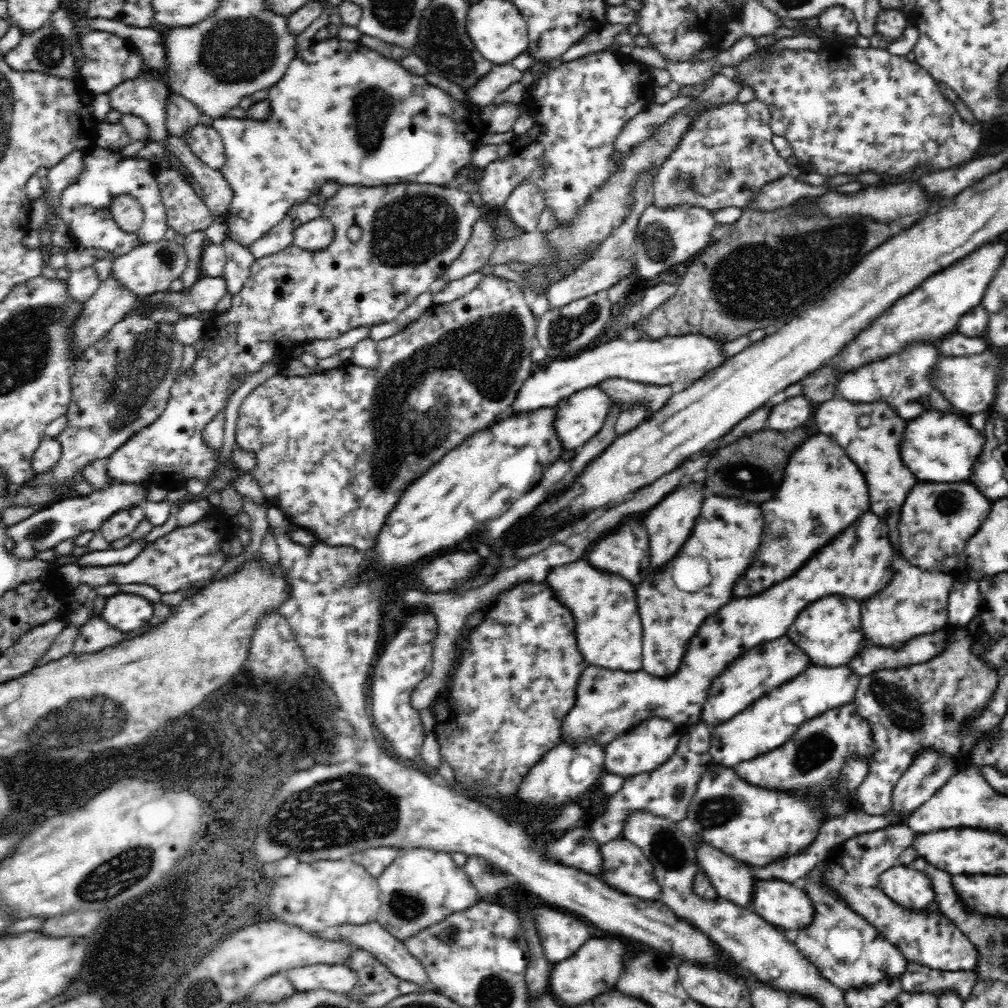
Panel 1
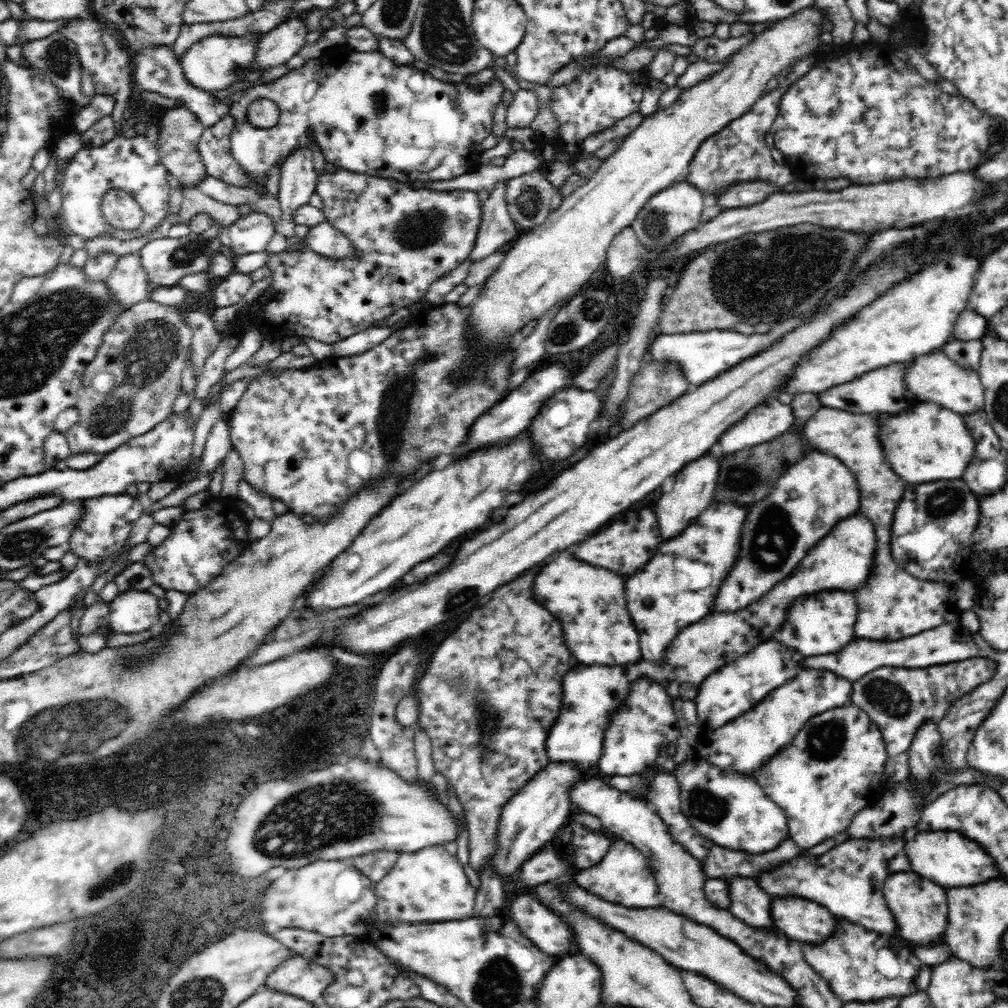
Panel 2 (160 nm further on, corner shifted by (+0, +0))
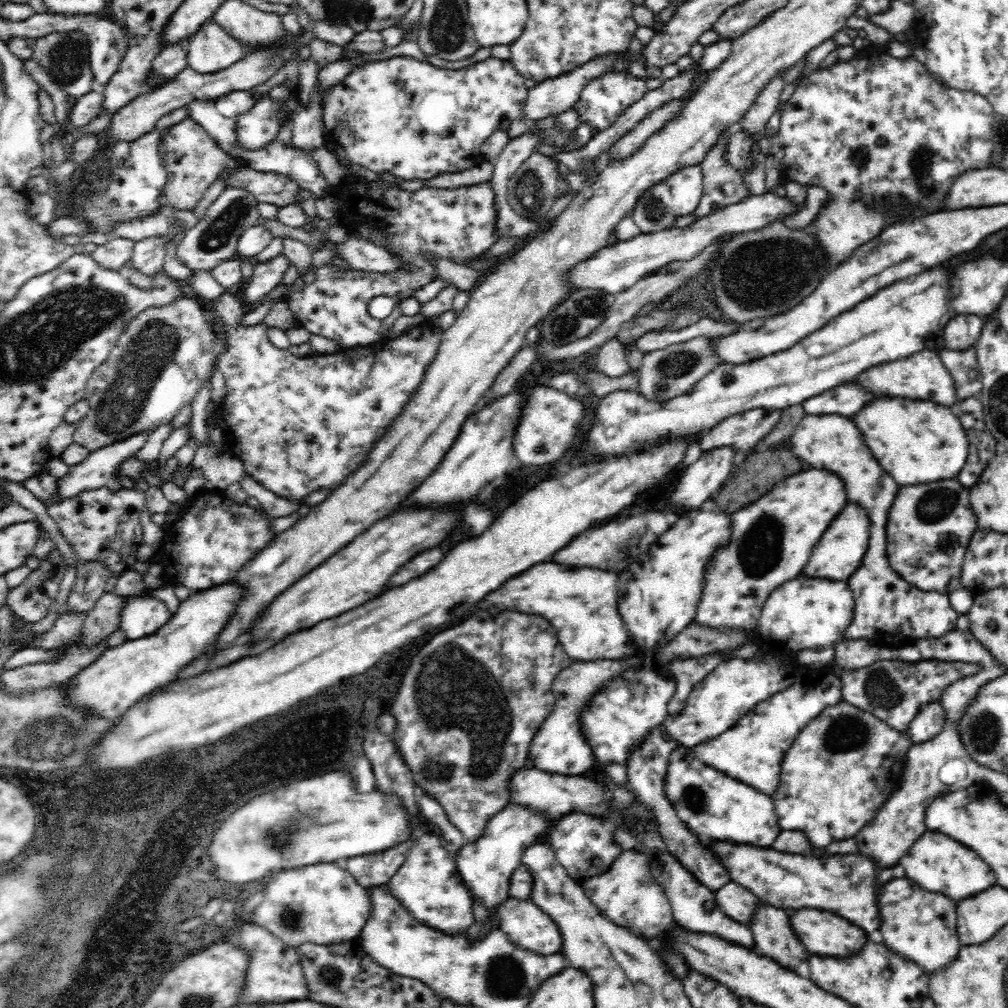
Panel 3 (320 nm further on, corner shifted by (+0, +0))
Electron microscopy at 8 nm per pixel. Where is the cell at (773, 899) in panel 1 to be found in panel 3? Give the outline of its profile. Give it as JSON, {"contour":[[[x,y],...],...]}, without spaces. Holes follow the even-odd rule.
{"contour":[[[803,908],[789,912],[791,928],[812,955],[823,957],[849,957],[859,953],[872,937],[862,928],[850,923],[846,918],[822,909]]]}

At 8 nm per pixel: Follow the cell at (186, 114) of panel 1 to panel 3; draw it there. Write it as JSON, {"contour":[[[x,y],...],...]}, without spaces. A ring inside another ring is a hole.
{"contour":[[[192,117],[168,127],[162,134],[160,148],[167,158],[167,180],[163,196],[168,199],[170,208],[193,211],[206,190],[218,178],[219,172],[226,168],[226,151]]]}

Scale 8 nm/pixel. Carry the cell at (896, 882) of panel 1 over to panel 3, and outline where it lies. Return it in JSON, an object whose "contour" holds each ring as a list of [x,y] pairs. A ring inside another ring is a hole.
{"contour":[[[892,879],[880,888],[877,896],[881,928],[876,937],[888,951],[921,965],[928,978],[939,969],[946,968],[958,956],[963,944],[957,934],[957,903],[949,897],[924,890],[912,879]]]}

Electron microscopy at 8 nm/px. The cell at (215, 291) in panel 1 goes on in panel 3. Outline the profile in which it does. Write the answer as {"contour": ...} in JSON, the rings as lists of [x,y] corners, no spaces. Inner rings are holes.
{"contour":[[[278,254],[272,260],[253,266],[252,278],[244,284],[240,296],[244,303],[256,303],[266,296],[274,287],[280,284],[284,274],[290,268],[291,262],[284,254]]]}

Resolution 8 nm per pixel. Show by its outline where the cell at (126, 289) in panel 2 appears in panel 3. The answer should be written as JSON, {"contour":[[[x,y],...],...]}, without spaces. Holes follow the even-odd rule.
{"contour":[[[174,220],[173,224],[170,224],[170,230],[168,234],[162,234],[162,236],[148,236],[144,240],[136,241],[134,250],[132,253],[132,266],[138,268],[140,272],[144,274],[156,274],[163,270],[164,261],[166,258],[166,249],[170,243],[176,243],[182,236],[182,231],[178,231],[176,228],[182,227],[182,224]]]}

